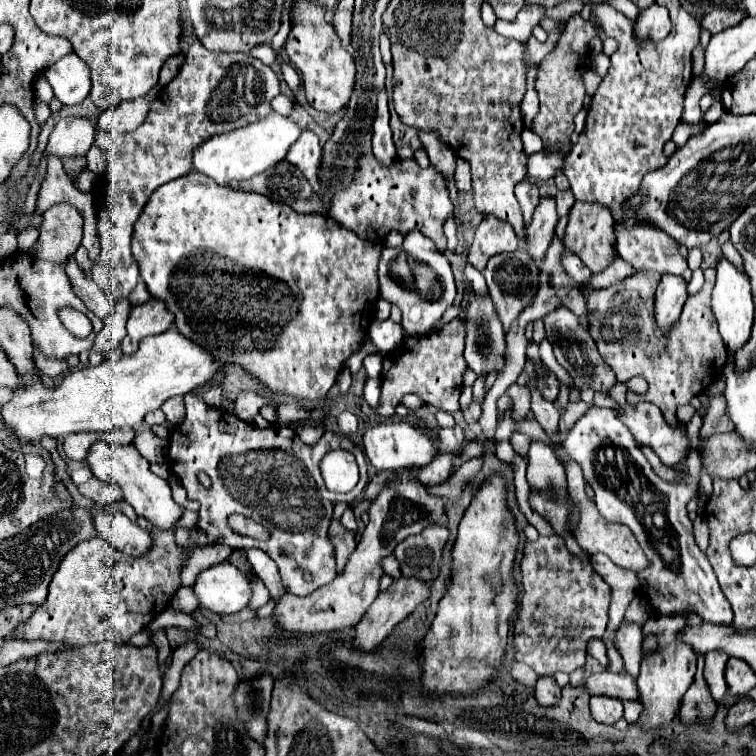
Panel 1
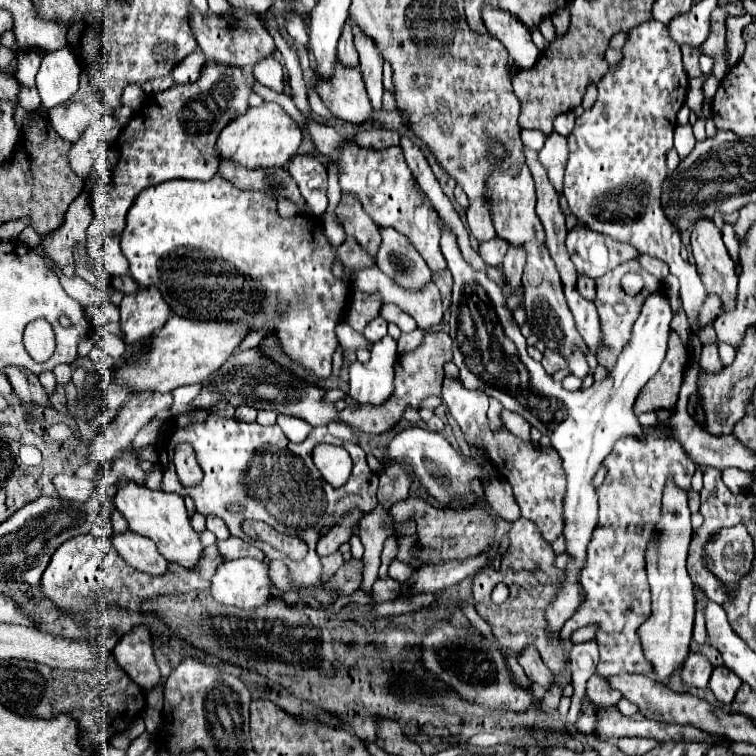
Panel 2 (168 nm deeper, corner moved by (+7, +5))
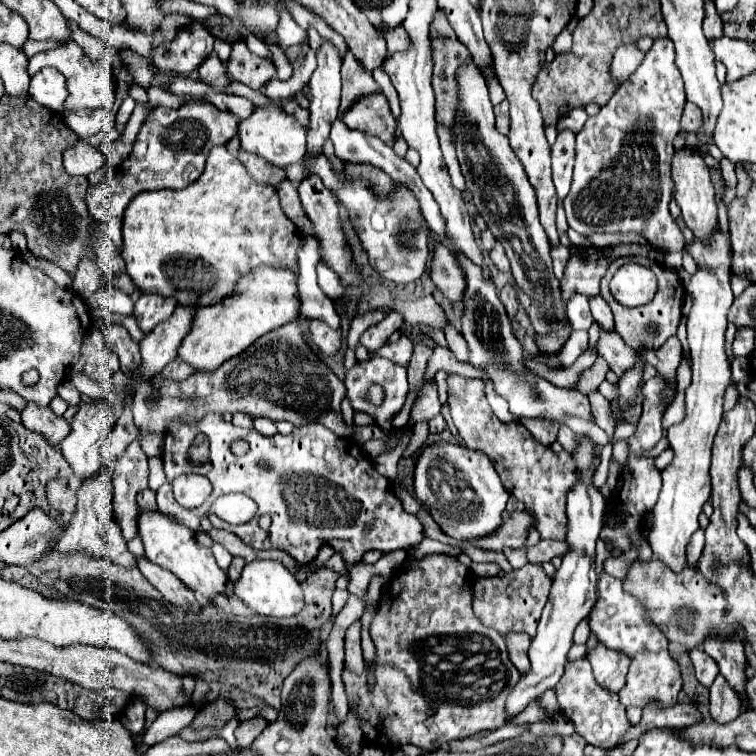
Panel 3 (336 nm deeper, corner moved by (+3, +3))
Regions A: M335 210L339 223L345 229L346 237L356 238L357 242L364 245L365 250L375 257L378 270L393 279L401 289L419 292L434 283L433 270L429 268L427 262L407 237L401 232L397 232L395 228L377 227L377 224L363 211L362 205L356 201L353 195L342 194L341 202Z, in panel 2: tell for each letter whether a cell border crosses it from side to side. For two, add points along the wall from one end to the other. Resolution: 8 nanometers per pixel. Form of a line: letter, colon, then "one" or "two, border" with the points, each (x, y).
A: two, border (381, 228), (380, 246), (375, 256)

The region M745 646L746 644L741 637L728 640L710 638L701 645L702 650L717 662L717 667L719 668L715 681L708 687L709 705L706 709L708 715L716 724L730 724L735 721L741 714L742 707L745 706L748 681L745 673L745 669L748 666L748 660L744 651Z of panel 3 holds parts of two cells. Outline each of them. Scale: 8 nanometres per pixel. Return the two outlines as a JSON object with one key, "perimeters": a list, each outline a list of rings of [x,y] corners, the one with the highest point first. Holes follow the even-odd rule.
{"perimeters":[[[[741,637],[728,640],[710,638],[701,645],[702,650],[717,662],[718,674],[724,676],[729,686],[743,700],[746,699],[746,685],[748,681],[745,673],[745,669],[748,666],[748,660],[744,651],[745,646],[746,644]]],[[[718,674],[709,689],[709,705],[706,709],[716,724],[730,724],[741,714],[745,700],[734,692],[724,676]]]]}

